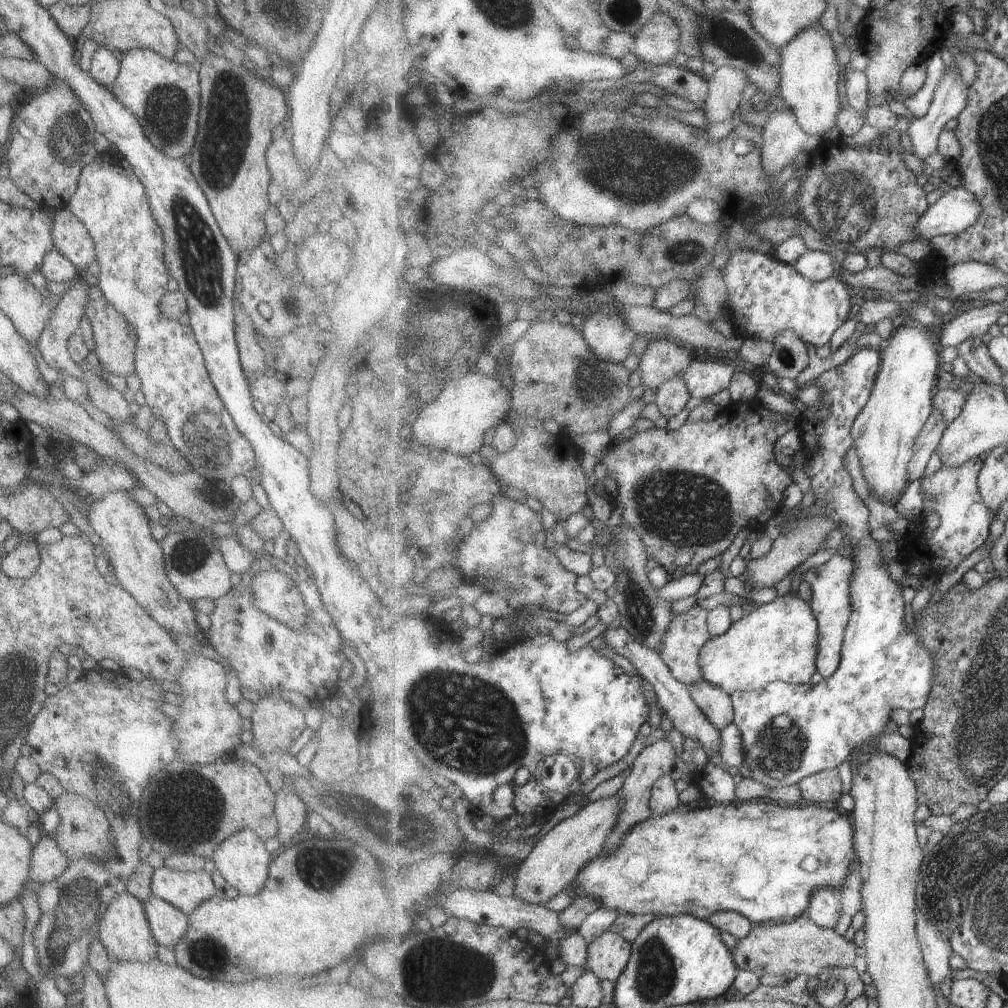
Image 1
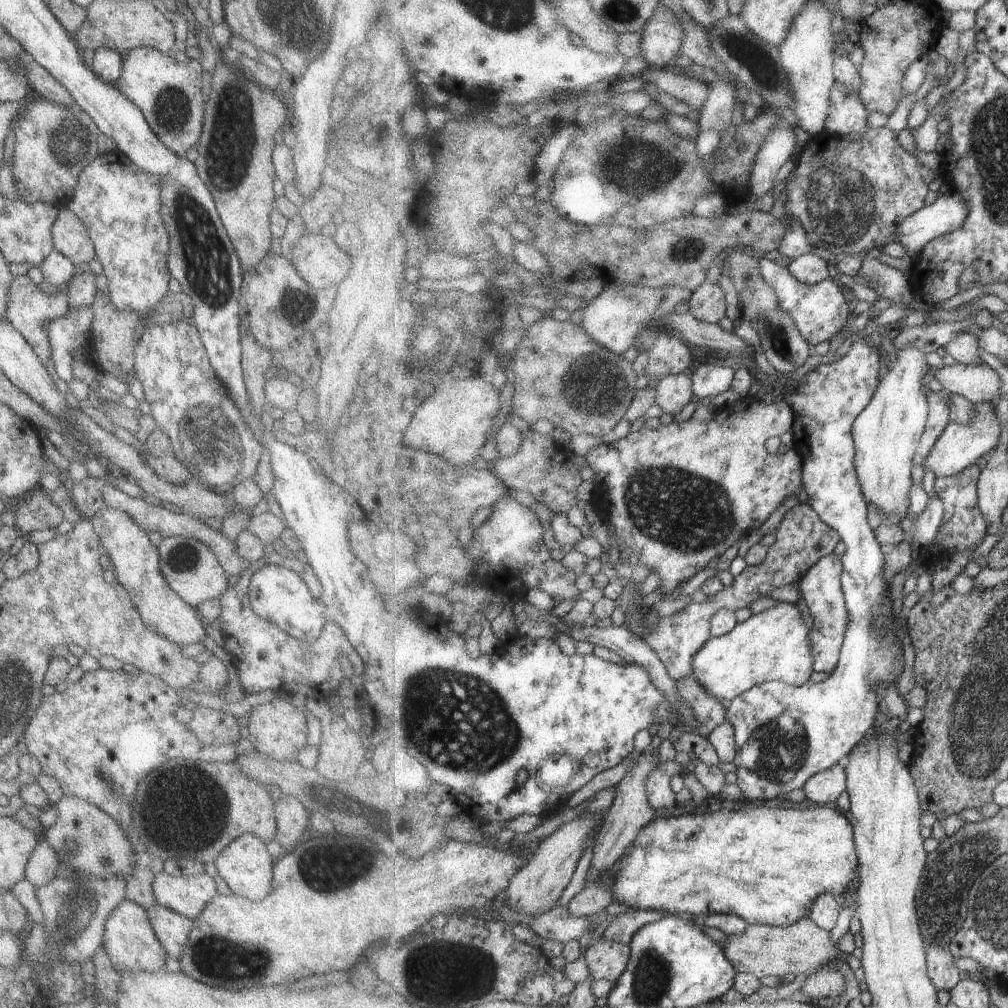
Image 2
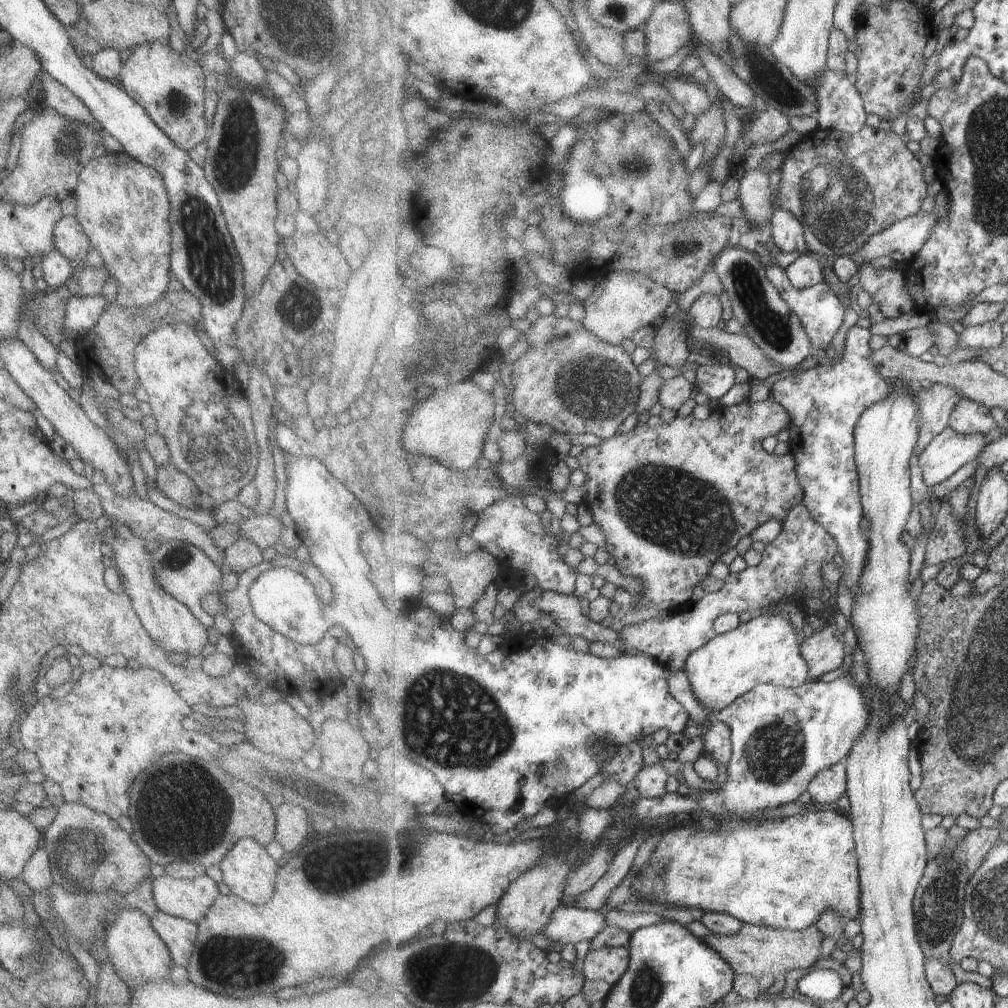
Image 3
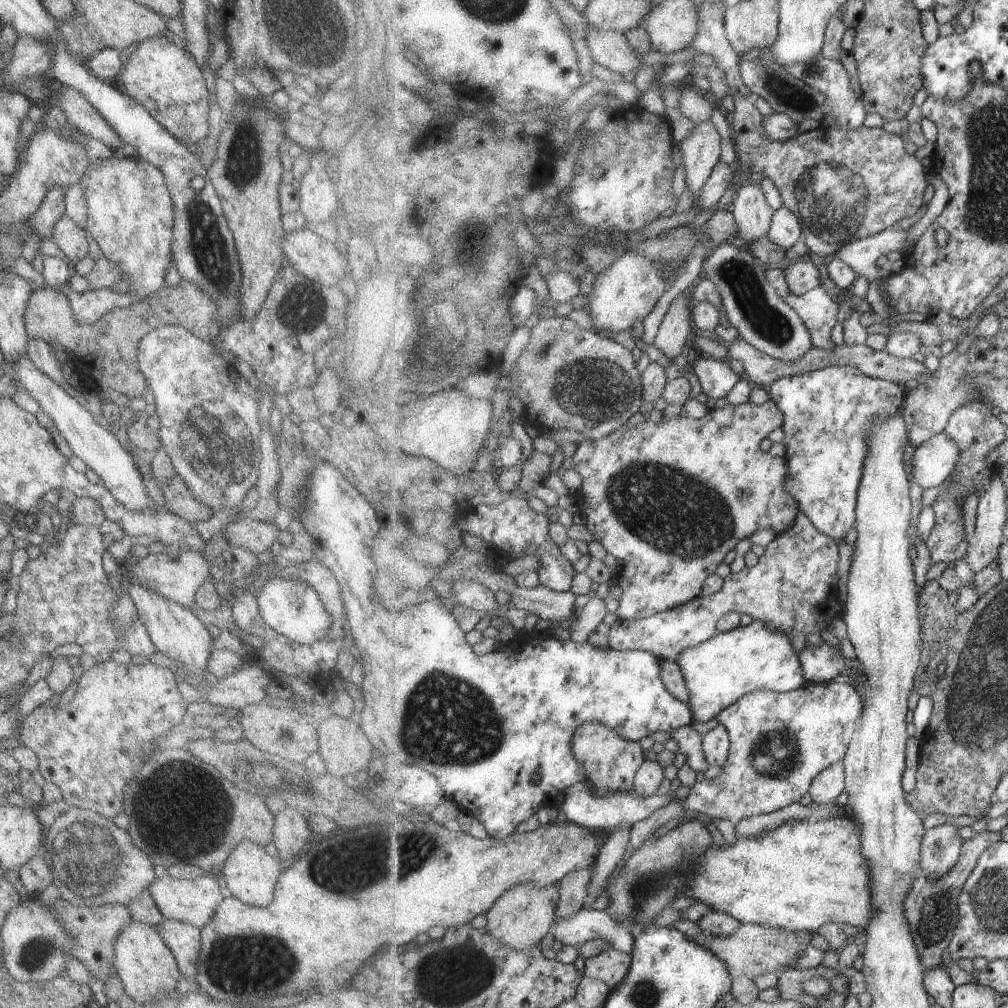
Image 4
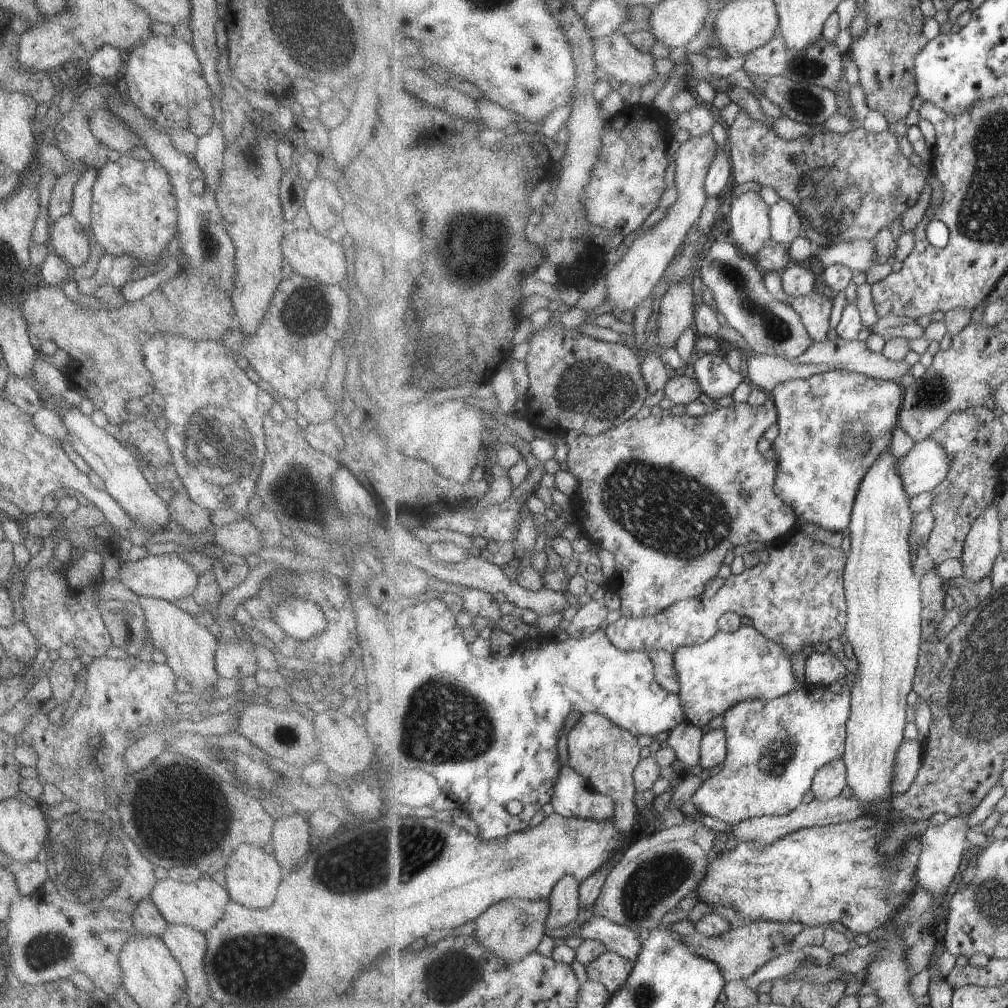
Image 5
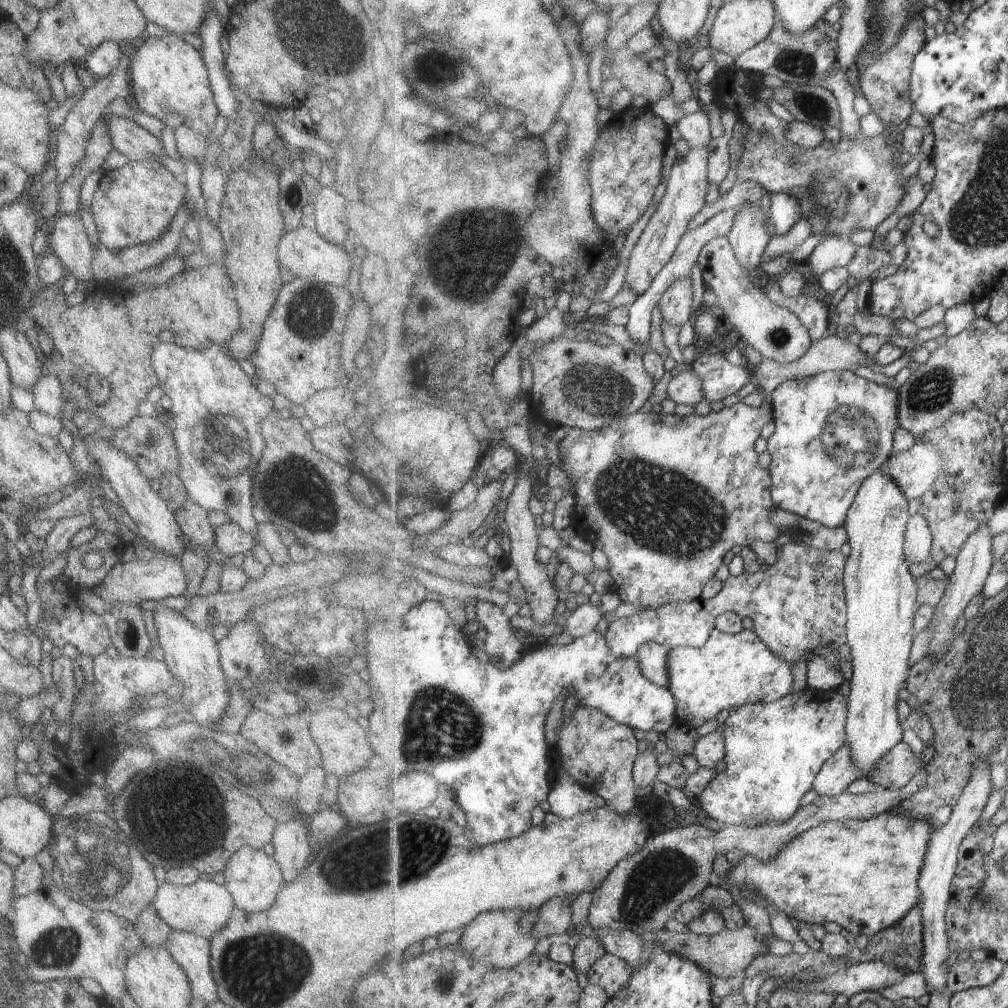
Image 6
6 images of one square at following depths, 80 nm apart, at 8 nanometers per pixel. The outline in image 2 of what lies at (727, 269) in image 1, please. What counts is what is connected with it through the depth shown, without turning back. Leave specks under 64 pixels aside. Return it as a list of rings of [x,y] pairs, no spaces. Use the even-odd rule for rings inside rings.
[[[760,256],[761,274],[776,290],[781,308],[784,308],[795,321],[799,332],[812,344],[817,346],[828,340],[833,342],[833,336],[841,332],[845,326],[845,296],[841,288],[833,280],[825,279],[820,283],[810,285],[797,280],[788,267],[773,260]]]

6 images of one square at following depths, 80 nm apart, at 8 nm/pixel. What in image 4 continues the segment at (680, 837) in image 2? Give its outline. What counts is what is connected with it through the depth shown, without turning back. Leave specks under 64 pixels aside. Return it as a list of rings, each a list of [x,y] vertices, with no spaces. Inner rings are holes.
[[[849,815],[813,823],[792,820],[763,837],[743,837],[730,846],[710,847],[698,861],[696,875],[683,896],[699,900],[713,911],[730,914],[742,923],[819,932],[824,924],[845,922],[864,931],[876,915],[876,908],[871,869],[862,851],[862,832],[862,824]]]

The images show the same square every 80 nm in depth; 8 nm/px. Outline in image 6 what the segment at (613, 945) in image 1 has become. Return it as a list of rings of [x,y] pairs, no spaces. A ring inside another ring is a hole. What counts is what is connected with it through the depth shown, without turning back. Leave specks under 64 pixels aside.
[[[606,953],[603,958],[593,963],[587,976],[591,985],[605,989],[608,997],[612,999],[631,984],[633,973],[634,970],[628,962],[614,954]]]

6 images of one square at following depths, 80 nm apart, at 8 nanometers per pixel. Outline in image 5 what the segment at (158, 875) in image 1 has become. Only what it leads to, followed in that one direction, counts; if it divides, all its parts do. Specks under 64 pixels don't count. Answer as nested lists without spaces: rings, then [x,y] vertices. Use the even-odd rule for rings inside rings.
[[[208,876],[199,877],[188,883],[180,883],[169,877],[157,879],[148,897],[167,924],[187,925],[202,933],[213,928],[215,923],[219,922],[226,904],[230,901],[226,890]]]

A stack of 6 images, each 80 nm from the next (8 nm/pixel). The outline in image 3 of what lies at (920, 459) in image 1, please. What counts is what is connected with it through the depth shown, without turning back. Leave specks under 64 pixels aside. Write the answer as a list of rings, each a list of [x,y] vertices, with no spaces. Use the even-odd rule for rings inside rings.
[[[941,383],[920,388],[915,396],[921,413],[919,440],[914,448],[914,454],[919,457],[931,441],[950,426],[951,415],[964,396],[955,387]]]

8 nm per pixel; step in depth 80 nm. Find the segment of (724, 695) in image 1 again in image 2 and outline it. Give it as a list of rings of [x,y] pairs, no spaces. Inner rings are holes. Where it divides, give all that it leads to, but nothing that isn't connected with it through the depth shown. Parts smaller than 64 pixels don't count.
[[[693,675],[680,678],[676,685],[680,697],[693,709],[700,736],[707,739],[715,728],[727,721],[728,706],[703,688]]]

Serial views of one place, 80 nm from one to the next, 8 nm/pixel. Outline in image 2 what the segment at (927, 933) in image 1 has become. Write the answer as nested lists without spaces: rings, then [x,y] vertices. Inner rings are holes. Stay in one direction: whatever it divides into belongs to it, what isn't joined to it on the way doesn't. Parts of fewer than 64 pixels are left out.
[[[927,944],[928,970],[938,990],[953,990],[962,981],[961,971],[955,964],[954,954],[947,946]]]

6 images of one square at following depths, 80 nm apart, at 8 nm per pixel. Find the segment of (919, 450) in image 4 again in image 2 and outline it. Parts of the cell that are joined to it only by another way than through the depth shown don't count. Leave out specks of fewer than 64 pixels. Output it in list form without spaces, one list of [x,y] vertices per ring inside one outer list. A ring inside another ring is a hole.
[[[995,402],[993,405],[989,403],[977,403],[976,416],[968,425],[960,425],[951,422],[943,431],[939,440],[935,443],[934,449],[927,456],[924,466],[932,470],[937,478],[952,477],[965,470],[968,466],[974,464],[979,458],[986,458],[992,448],[997,446],[999,436],[1001,436],[1001,424],[997,420],[995,414]]]

